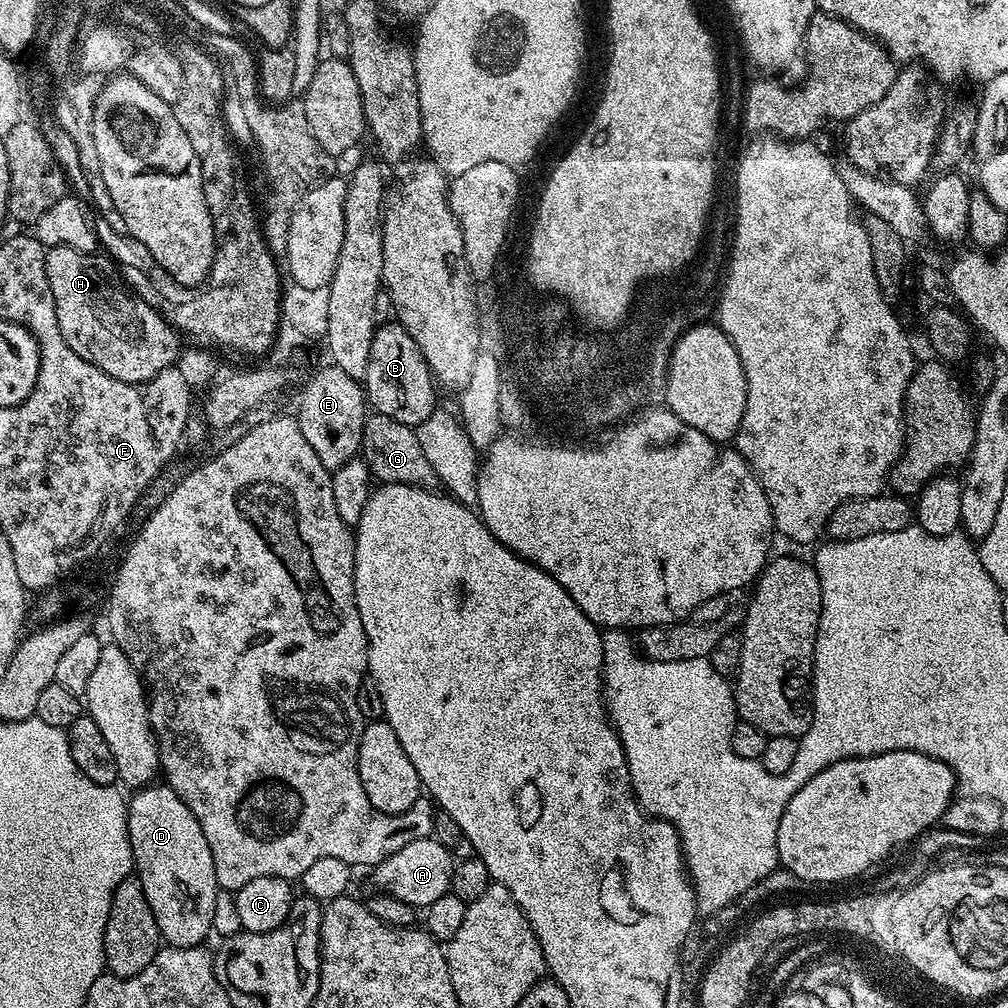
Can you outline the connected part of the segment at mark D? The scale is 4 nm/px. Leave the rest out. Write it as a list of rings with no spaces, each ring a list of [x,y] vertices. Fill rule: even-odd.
[[[164,782],[135,789],[126,805],[134,876],[146,894],[146,902],[150,902],[150,910],[154,910],[161,941],[173,948],[201,947],[216,920],[218,885],[214,858],[198,818],[190,814],[190,806]]]

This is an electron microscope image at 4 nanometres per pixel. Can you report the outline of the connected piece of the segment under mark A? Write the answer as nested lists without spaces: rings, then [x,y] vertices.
[[[436,838],[410,842],[410,846],[402,846],[398,854],[386,858],[381,864],[375,865],[371,869],[372,880],[377,884],[379,891],[386,896],[402,898],[402,902],[411,904],[417,910],[427,910],[431,904],[438,902],[438,898],[446,895],[452,887],[452,866],[454,856],[448,853],[448,848],[444,844],[439,844]]]

